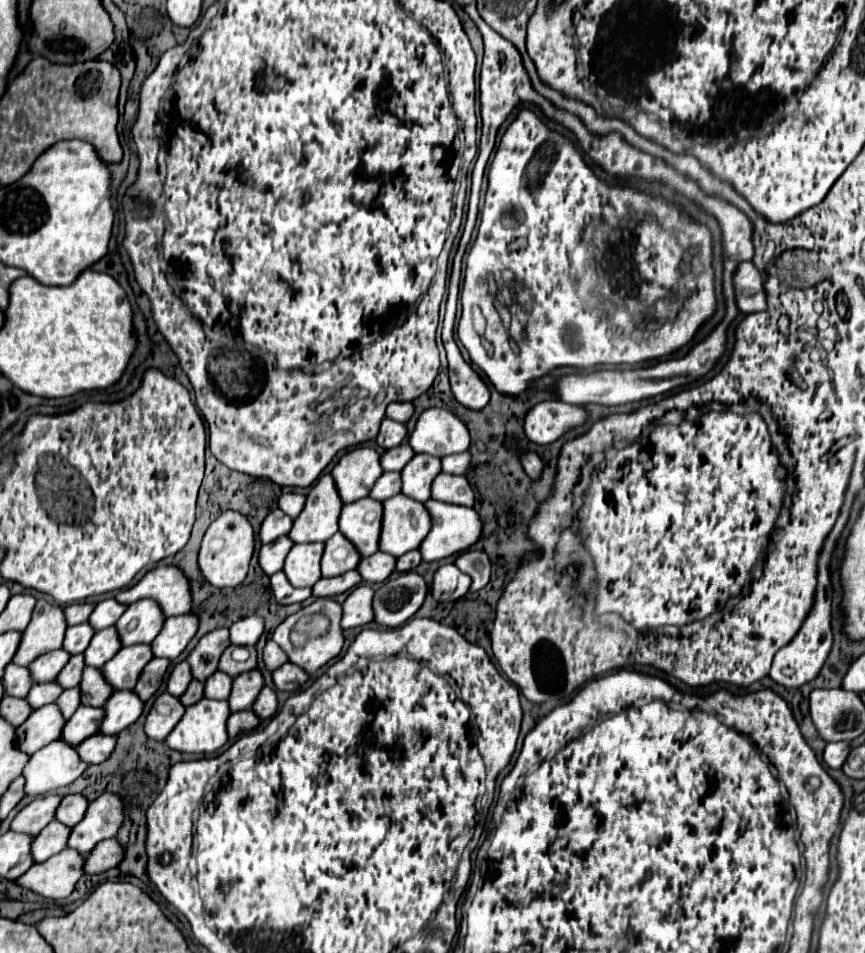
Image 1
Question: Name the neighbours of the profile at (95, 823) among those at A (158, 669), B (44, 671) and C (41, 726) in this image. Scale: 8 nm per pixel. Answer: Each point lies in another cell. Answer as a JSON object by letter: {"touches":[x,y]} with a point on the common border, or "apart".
{"A":"apart","B":"apart","C":"apart"}

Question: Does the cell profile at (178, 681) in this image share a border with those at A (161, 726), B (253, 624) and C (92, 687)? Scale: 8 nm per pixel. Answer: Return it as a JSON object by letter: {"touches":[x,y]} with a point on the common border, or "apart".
{"A":{"touches":[172,694]},"B":"apart","C":"apart"}

